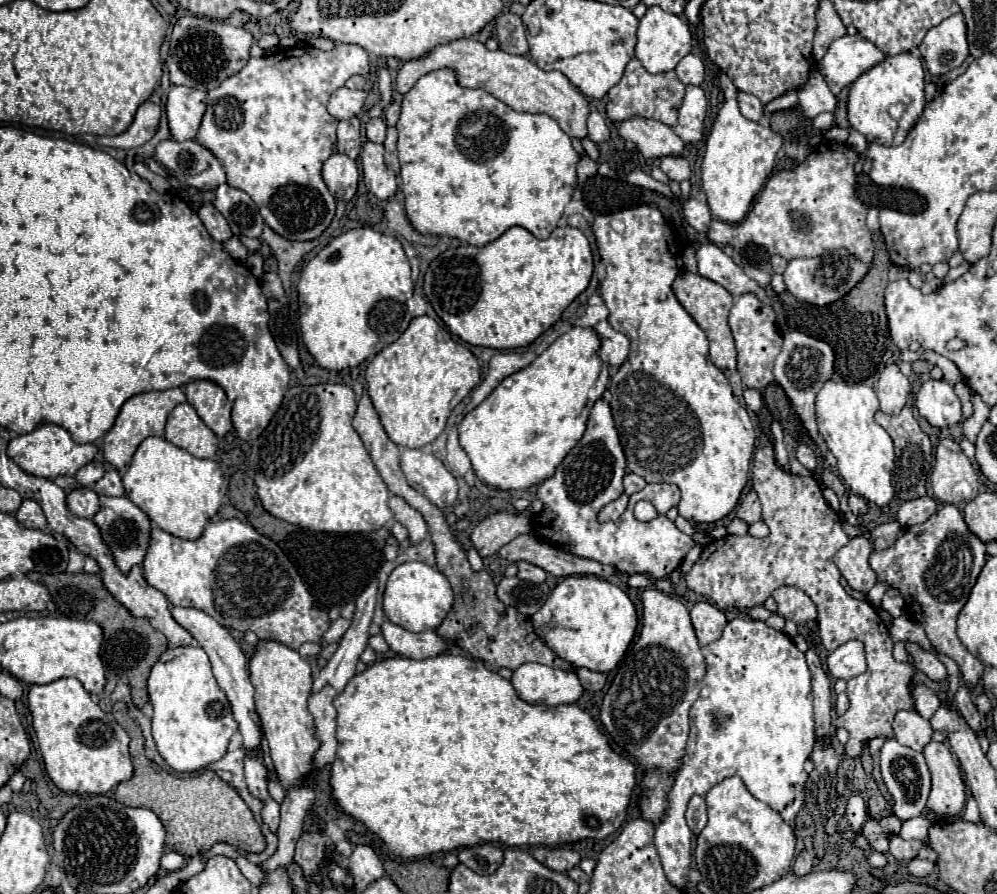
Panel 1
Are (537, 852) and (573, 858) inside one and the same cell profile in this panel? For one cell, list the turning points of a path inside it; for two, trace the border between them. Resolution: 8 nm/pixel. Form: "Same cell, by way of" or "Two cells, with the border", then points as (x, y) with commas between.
Same cell, by way of (555, 855)

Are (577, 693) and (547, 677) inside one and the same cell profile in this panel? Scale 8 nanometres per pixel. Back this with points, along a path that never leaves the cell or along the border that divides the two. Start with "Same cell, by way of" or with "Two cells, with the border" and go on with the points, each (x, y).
Same cell, by way of (557, 685)

